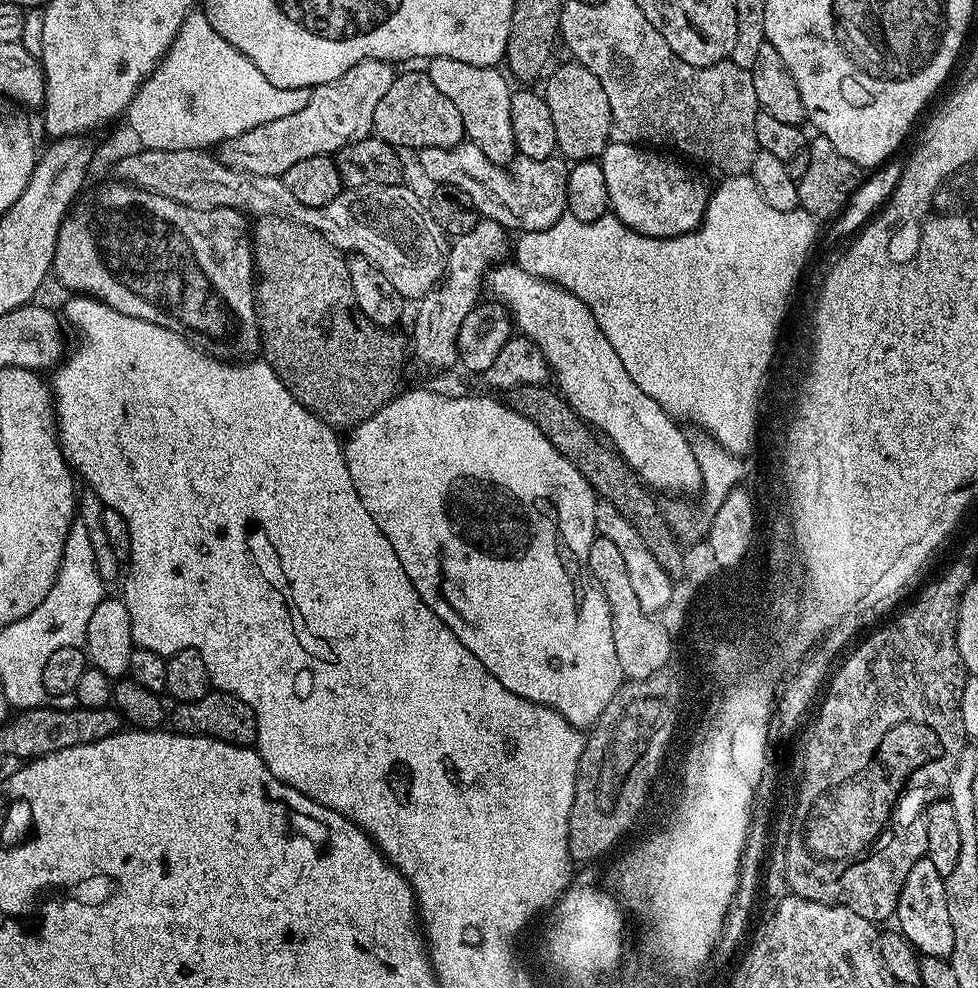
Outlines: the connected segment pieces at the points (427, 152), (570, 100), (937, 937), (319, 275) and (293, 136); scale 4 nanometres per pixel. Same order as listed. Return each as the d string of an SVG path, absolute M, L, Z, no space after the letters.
M465 142L453 148L419 149L420 168L433 185L449 184L474 198L474 206L481 217L492 217L505 225L517 224L524 232L546 230L565 215L568 199L569 165L563 159L513 159L510 170L495 164L476 144Z
M567 62L561 68L553 67L547 77L548 85L542 88L546 106L550 106L550 114L554 118L554 134L559 155L568 162L594 160L604 152L612 135L612 111L610 98L606 98L606 90L602 90L602 82L586 70L586 66L575 62Z
M925 858L910 866L910 874L906 874L906 882L900 891L894 920L895 923L900 923L898 931L920 956L948 958L954 950L954 926L950 926L950 906L946 902L945 879L945 876L938 874L934 862Z
M262 216L251 225L252 237L252 263L254 265L256 294L256 321L260 327L260 343L262 345L263 359L278 374L278 378L294 394L296 401L304 408L309 408L314 415L324 424L337 430L351 430L364 420L370 419L389 400L397 395L396 387L400 384L400 367L404 364L404 352L406 356L406 340L392 328L379 328L370 318L362 314L362 310L356 304L354 290L350 286L350 274L348 273L348 261L345 253L332 245L321 232L308 228L296 220L287 220L285 216Z
M363 60L350 66L342 78L334 78L334 82L311 89L306 106L302 106L298 114L266 122L266 126L254 126L254 130L246 130L246 134L220 141L219 160L227 168L283 177L284 172L302 162L302 158L335 154L350 142L364 140L372 132L378 102L382 102L386 90L390 90L398 75L397 69L392 68L395 67L387 60Z

